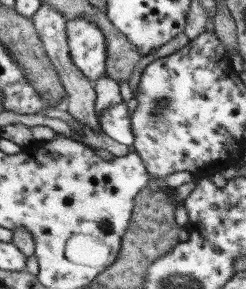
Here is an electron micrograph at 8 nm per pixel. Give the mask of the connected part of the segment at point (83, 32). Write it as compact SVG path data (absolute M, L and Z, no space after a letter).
M82 17L66 22L66 30L69 55L74 66L91 82L104 76L107 37L98 25Z

